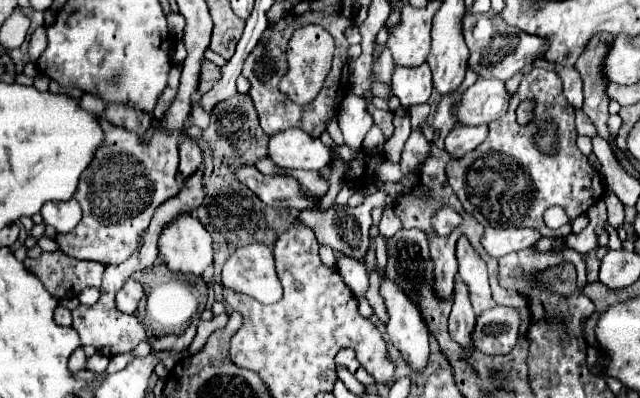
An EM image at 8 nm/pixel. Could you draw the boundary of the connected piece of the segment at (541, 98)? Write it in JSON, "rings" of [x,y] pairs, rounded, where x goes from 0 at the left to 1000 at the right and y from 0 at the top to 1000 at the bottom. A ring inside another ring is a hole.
{"rings":[[[831,171],[831,181],[825,181],[809,226],[803,231],[800,251],[797,251],[797,276],[766,307],[766,332],[763,332],[763,347],[753,357],[753,367],[747,367],[744,377],[738,377],[734,387],[716,397],[716,402],[703,402],[700,417],[697,417],[697,442],[700,442],[700,457],[703,467],[709,472],[716,503],[722,508],[725,528],[731,538],[738,538],[756,573],[769,568],[769,573],[838,573],[844,578],[847,593],[884,593],[891,588],[891,568],[878,568],[872,578],[859,578],[853,563],[850,563],[850,533],[859,523],[859,518],[878,518],[888,538],[888,548],[900,548],[906,538],[913,538],[941,487],[944,487],[944,462],[938,462],[938,442],[934,432],[922,417],[919,397],[900,372],[900,312],[897,312],[897,266],[884,251],[884,241],[878,236],[881,251],[875,251],[875,231],[878,231],[878,201],[859,181],[859,176],[850,176],[850,171]],[[822,246],[838,246],[838,302],[816,322],[806,312],[806,271],[816,251]],[[856,312],[866,312],[869,317],[869,387],[844,387],[844,372],[834,362],[834,342],[841,327],[847,327],[850,317]]]}

